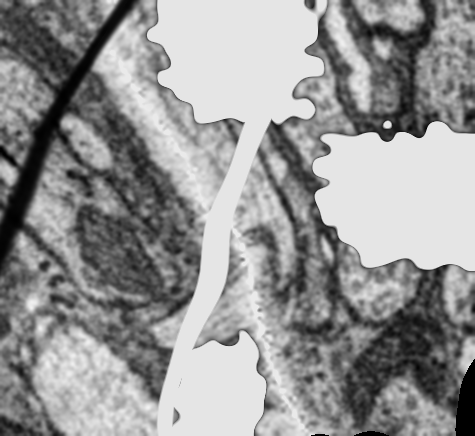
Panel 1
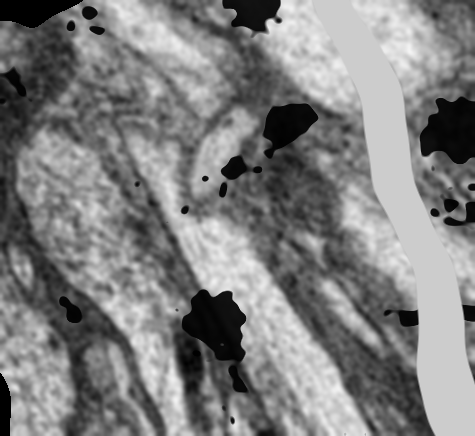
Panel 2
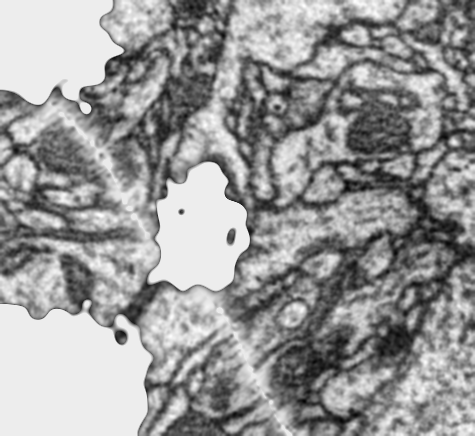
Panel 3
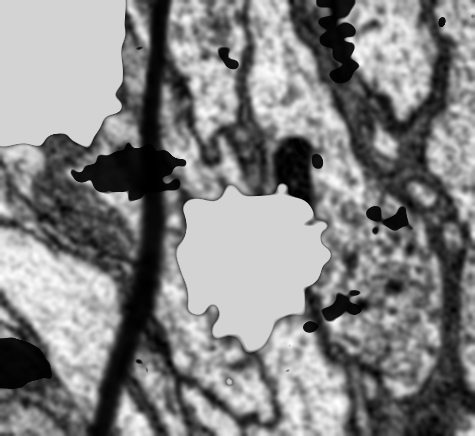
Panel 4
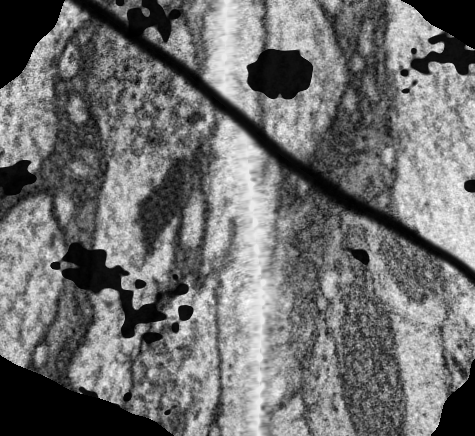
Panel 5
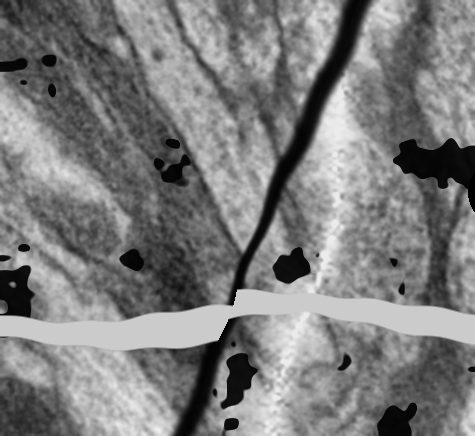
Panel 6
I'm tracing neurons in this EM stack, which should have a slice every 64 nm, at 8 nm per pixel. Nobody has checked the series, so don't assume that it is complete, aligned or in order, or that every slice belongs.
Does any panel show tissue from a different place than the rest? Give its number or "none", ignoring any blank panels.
3

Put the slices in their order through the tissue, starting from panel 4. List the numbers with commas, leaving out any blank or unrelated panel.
4, 5, 6, 2, 1

